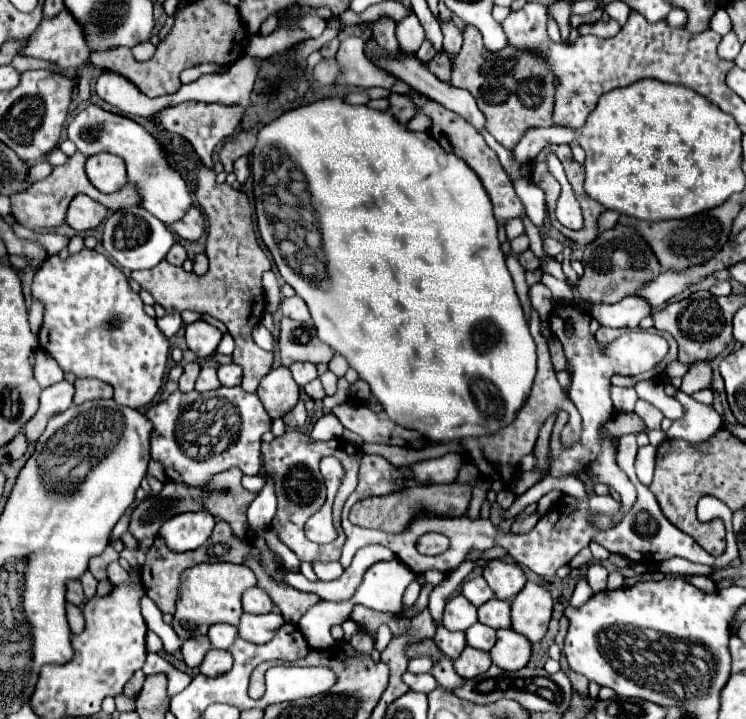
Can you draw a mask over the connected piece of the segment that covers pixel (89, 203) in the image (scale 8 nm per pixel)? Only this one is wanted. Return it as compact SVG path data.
M76 195L68 207L66 223L76 231L88 231L98 227L106 219L108 211L98 201L90 199L88 195Z

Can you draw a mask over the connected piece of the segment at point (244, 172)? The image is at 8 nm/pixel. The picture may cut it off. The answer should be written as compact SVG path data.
M248 155L240 157L240 159L235 161L233 172L236 175L237 182L242 186L248 180L251 174Z

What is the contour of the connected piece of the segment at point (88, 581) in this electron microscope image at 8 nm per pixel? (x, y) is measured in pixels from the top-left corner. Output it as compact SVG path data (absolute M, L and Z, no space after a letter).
M86 571L86 573L80 577L80 583L82 583L82 587L84 587L84 595L86 595L88 599L90 599L90 597L94 597L98 581L94 579L94 575L92 575L90 571Z

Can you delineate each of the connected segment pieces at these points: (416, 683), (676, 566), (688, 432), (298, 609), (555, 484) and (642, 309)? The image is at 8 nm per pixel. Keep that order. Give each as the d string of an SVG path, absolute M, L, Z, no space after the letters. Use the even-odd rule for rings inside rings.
M406 671L402 679L404 679L404 683L406 683L412 691L420 691L420 693L430 693L430 691L436 687L436 679L434 679L430 673L416 675L416 673Z
M670 559L670 561L662 561L658 567L662 573L666 575L678 575L678 577L686 577L686 575L710 575L718 569L710 567L710 565L694 565L686 559Z
M682 391L676 393L676 399L684 405L684 415L676 419L666 431L670 439L684 439L688 443L698 445L710 439L722 427L722 417L714 411L712 405L698 403Z
M246 561L246 565L250 569L254 569L256 577L258 577L258 587L262 587L270 597L272 601L280 607L282 611L282 617L287 623L298 623L300 617L314 605L320 601L318 595L314 593L302 593L294 587L288 587L286 583L276 583L268 577L268 573L258 567L258 561Z
M546 475L532 489L528 489L524 495L516 497L514 505L520 505L520 511L522 511L524 507L528 507L530 503L536 503L542 495L546 495L552 489L558 489L558 491L573 497L578 497L578 499L584 499L586 497L586 487L584 487L582 479L574 475L568 477L550 477L550 475Z
M624 297L618 303L606 305L606 303L598 303L592 305L590 309L590 317L596 319L600 323L600 327L638 327L640 319L650 315L650 307L646 301L642 301L640 297Z

